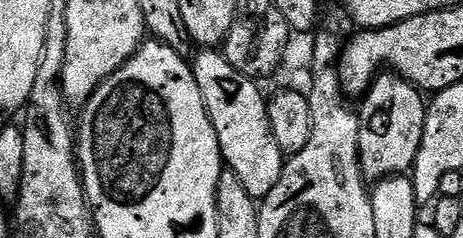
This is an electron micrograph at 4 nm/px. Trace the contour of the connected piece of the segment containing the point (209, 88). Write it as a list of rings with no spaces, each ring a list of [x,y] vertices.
[[[204,48],[199,53],[196,59],[191,59],[190,65],[202,92],[210,124],[214,124],[218,136],[220,156],[225,167],[242,180],[242,188],[246,188],[252,198],[262,200],[280,179],[286,161],[285,154],[274,141],[274,132],[270,132],[268,98],[260,91],[261,83],[238,72],[219,49]]]

